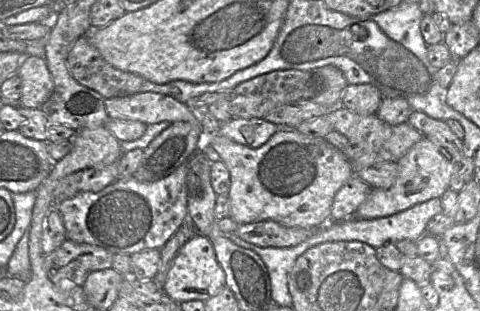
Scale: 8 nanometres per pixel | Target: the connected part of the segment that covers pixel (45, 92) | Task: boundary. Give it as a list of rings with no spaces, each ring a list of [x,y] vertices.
[[[20,55],[17,74],[21,79],[20,104],[40,109],[53,93],[54,83],[45,59]]]

